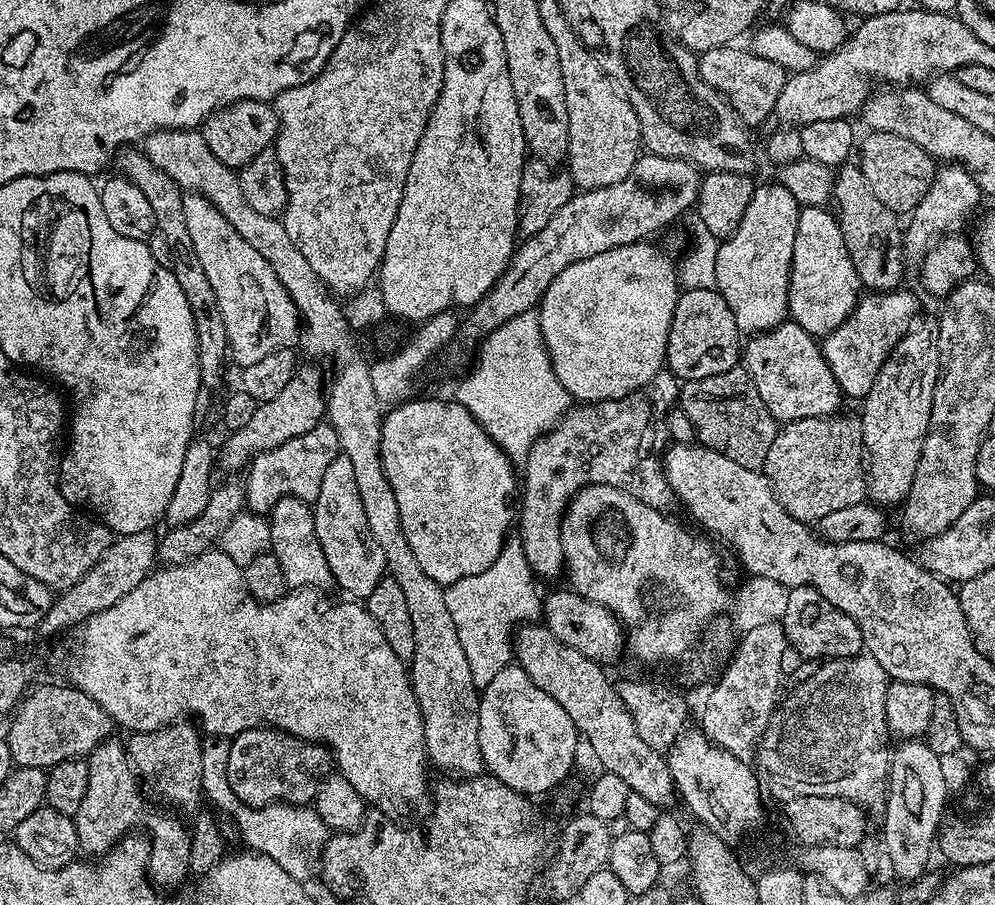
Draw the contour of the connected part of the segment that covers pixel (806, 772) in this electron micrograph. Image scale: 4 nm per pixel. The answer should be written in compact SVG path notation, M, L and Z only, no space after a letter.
M867 654L841 660L828 658L817 668L820 669L785 704L783 701L775 709L760 737L758 757L764 767L767 791L769 788L780 802L800 796L837 796L853 800L869 813L883 813L890 767L890 733L886 722L886 690L890 681L886 670Z

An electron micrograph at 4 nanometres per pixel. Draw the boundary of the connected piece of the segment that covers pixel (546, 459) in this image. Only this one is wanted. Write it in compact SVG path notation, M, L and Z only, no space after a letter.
M662 370L658 374L654 374L654 378L650 378L650 382L646 382L646 386L642 386L641 388L639 388L637 390L637 392L635 392L634 394L630 394L626 398L618 398L617 400L603 400L602 403L600 403L600 404L590 404L587 402L577 403L575 406L569 408L568 413L566 415L564 415L561 418L561 420L559 420L559 422L556 423L556 427L548 429L548 431L545 432L544 435L541 436L539 440L536 440L534 442L534 446L530 450L530 454L528 455L527 460L523 461L523 464L522 464L522 500L523 500L523 496L524 496L524 502L521 504L521 506L519 503L519 506L518 506L518 532L519 532L519 528L520 528L520 533L518 533L518 539L520 541L520 545L522 546L522 550L526 554L526 562L528 562L530 564L530 566L532 567L533 576L539 578L541 581L552 580L555 578L556 575L559 574L559 572L561 575L561 573L563 573L565 571L564 547L562 546L562 534L560 533L560 524L563 523L563 521L564 521L564 512L567 511L568 503L570 503L570 501L572 500L572 497L575 496L576 493L582 491L582 489L590 486L591 484L605 484L606 486L614 486L615 488L623 488L624 491L631 492L632 497L635 498L635 500L640 500L646 506L654 506L655 508L659 508L661 510L667 509L666 506L668 503L670 503L670 502L673 503L674 497L672 494L672 488L670 487L670 485L668 485L668 480L666 479L666 477L664 477L664 461L663 461L662 457L670 444L670 437L668 434L668 422L667 422L668 414L669 414L669 412L673 411L674 405L677 403L677 401L679 401L680 389L681 389L681 385L678 383L676 377L673 376L671 372L669 372L667 370Z

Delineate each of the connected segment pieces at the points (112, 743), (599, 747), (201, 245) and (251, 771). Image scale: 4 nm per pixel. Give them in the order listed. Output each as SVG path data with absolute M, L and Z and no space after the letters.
M116 738L105 740L86 759L88 762L86 798L82 798L82 806L78 806L74 817L76 843L81 853L107 854L133 831L131 828L135 824L143 822L145 793L142 791L136 770L128 759L127 747L121 741L119 744Z
M540 622L521 627L515 633L514 660L526 670L530 682L534 682L538 690L546 690L546 694L570 714L577 733L588 738L595 747L603 771L618 774L618 778L626 782L629 792L642 794L642 798L654 802L658 809L668 810L672 803L677 803L676 783L667 759L642 742L642 734L634 730L634 718L630 710L626 710L626 702L622 702L619 687L608 681L604 673L607 671L601 665L555 640Z
M188 194L184 196L184 205L182 214L186 214L186 230L190 234L190 242L194 246L194 254L202 266L202 274L206 274L206 282L210 282L214 295L218 298L218 310L222 310L222 322L226 322L226 338L228 339L228 356L237 364L237 369L243 370L254 366L254 362L259 362L266 358L266 354L274 354L274 350L286 350L287 348L295 349L302 340L302 321L300 312L294 306L286 286L278 282L278 276L266 258L254 250L222 218L222 214L214 207L205 196Z
M271 726L242 730L228 744L226 774L230 790L251 808L267 804L308 806L320 792L320 784L329 775L332 754L319 742L300 740Z

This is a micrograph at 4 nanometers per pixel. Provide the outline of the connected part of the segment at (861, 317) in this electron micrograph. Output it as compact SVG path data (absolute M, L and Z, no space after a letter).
M904 291L868 292L861 295L846 322L842 322L838 330L823 337L824 357L845 397L853 396L856 402L860 402L870 394L870 386L874 386L886 358L906 334L910 322L921 315L919 298L912 292Z

